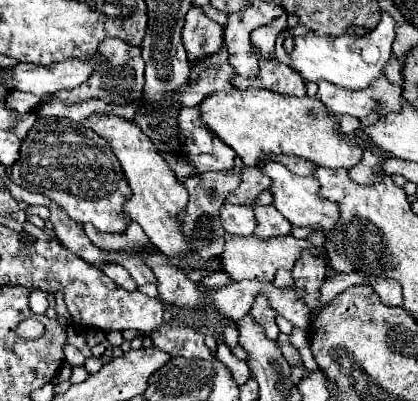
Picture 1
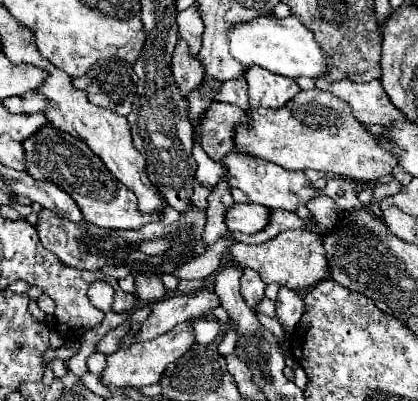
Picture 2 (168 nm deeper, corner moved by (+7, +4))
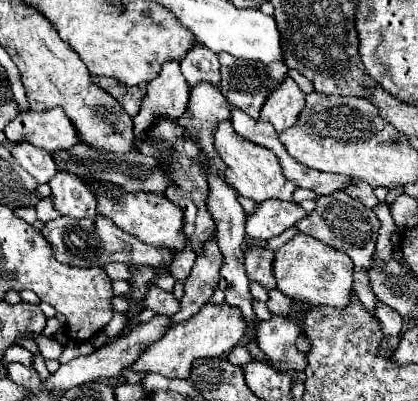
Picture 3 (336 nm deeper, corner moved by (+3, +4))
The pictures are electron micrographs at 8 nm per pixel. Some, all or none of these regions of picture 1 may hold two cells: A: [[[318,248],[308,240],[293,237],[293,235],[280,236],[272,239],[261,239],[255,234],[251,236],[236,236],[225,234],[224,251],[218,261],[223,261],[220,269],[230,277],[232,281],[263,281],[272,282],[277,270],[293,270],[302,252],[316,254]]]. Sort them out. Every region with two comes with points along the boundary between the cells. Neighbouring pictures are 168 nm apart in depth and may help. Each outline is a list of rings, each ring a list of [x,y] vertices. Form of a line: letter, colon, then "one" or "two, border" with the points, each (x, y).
A: one

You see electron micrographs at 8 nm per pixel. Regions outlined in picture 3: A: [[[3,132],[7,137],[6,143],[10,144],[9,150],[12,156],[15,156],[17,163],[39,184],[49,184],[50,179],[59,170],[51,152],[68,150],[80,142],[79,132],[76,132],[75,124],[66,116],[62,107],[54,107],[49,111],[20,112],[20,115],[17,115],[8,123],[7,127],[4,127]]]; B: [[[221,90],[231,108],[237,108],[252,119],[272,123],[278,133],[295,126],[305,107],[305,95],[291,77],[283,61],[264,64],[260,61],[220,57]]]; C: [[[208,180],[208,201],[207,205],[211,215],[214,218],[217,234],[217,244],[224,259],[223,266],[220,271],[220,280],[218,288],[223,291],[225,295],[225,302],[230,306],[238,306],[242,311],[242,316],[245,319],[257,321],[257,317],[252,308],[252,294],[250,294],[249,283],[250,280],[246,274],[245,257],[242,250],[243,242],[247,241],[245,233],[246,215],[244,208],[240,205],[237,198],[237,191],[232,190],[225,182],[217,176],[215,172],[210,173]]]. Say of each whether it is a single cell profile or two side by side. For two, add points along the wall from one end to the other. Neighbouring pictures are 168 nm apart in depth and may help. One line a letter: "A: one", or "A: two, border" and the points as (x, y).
A: two, border (10, 145), (26, 140), (50, 152)
B: two, border (287, 75), (286, 79), (270, 94), (259, 110), (259, 119)
C: one

